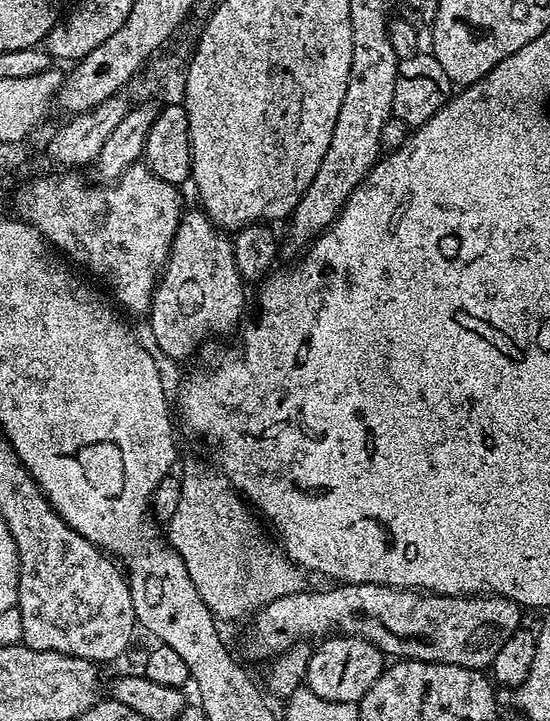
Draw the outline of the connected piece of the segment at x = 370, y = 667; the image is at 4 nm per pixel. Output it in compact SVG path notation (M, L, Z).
M332 634L321 639L312 649L312 657L304 675L307 688L328 702L359 705L360 699L374 686L386 667L386 657L369 640L361 636Z

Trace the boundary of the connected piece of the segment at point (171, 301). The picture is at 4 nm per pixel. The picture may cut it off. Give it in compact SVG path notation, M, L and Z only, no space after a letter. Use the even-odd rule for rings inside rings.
M203 210L195 211L185 211L184 217L180 219L178 234L174 234L168 260L156 281L156 288L152 292L152 305L146 313L147 331L156 339L158 346L162 346L162 354L177 362L184 362L187 356L194 355L200 340L207 336L212 336L215 332L232 332L236 327L239 329L240 315L244 312L246 284L238 274L229 233L225 229L217 228L216 223Z

